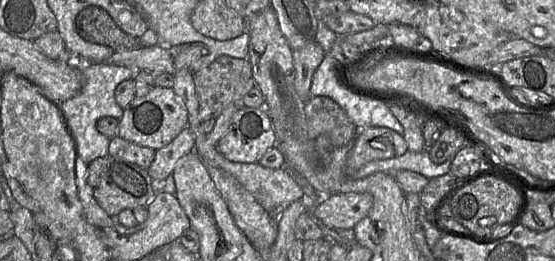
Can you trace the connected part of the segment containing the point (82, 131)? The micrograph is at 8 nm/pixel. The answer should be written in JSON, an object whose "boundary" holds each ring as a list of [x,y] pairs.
{"boundary":[[[105,61],[82,63],[80,68],[84,81],[81,92],[61,102],[60,106],[73,133],[79,158],[88,165],[97,158],[108,156],[110,139],[97,129],[97,121],[103,117],[115,119],[122,117],[124,109],[115,100],[115,89],[121,82],[134,79],[137,71],[140,70],[109,64]]]}

